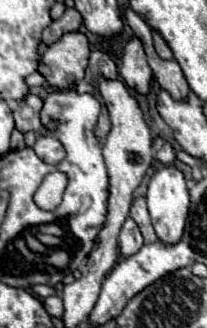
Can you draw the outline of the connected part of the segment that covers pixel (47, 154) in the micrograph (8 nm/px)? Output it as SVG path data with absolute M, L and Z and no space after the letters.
M47 132L37 136L37 142L35 142L33 150L47 164L57 164L65 156L65 150L63 150L61 142L57 138L53 138L51 134L47 134Z

